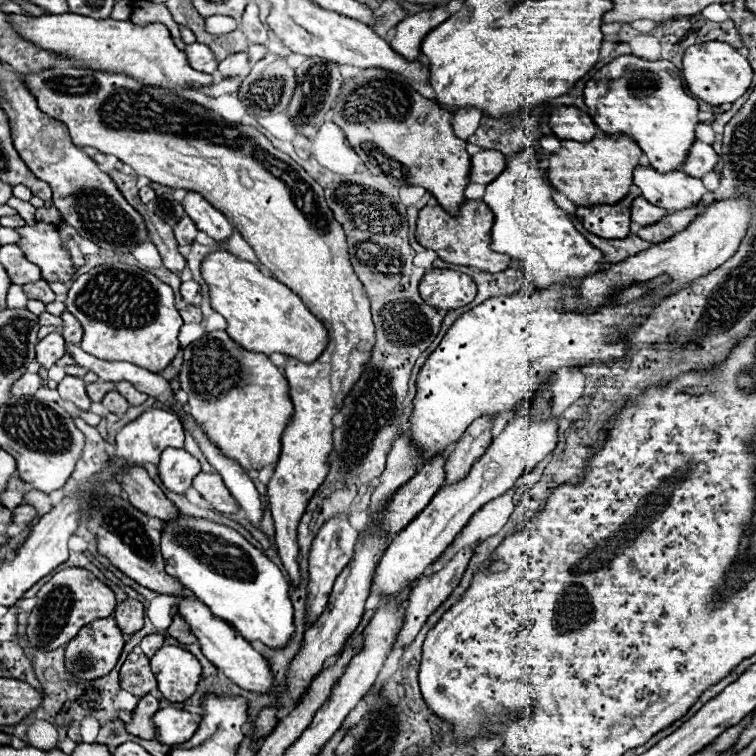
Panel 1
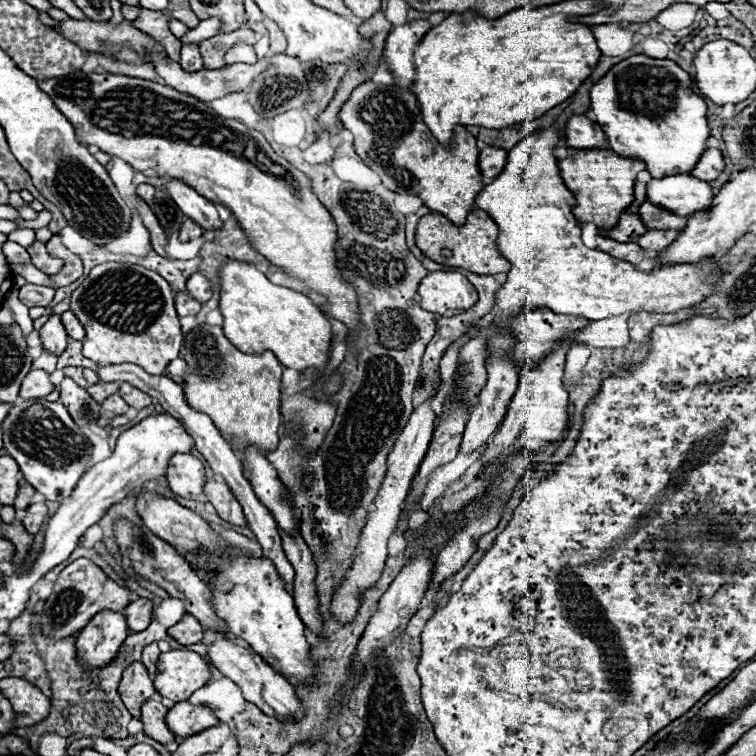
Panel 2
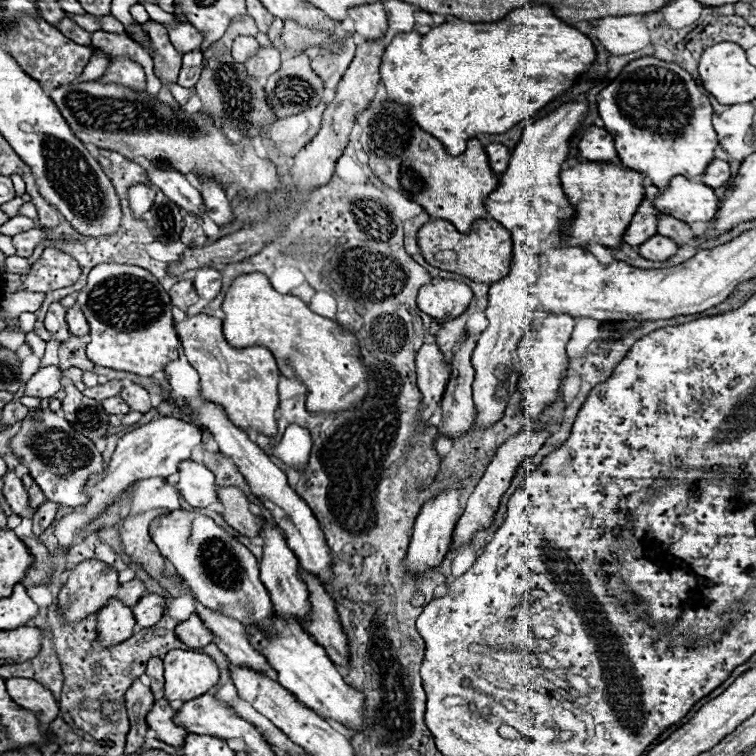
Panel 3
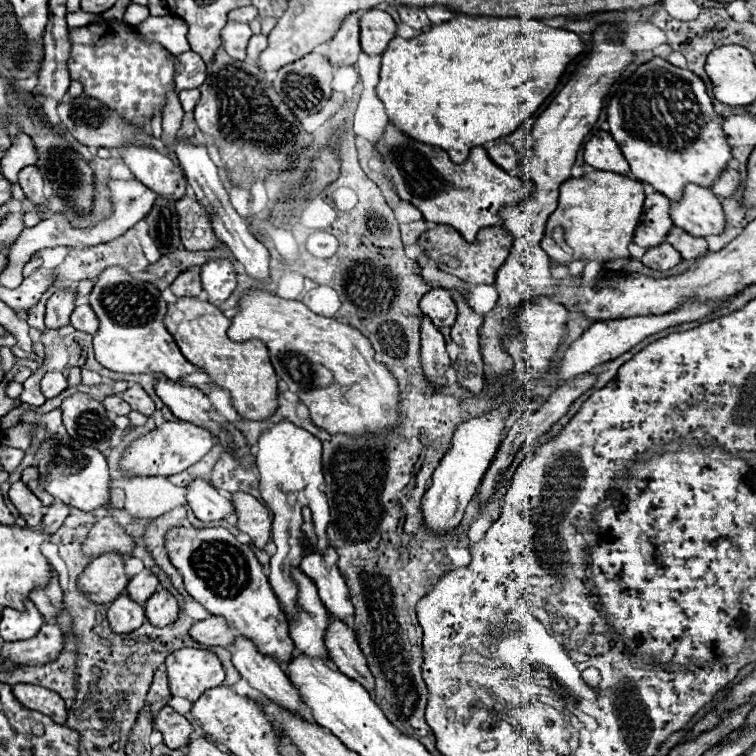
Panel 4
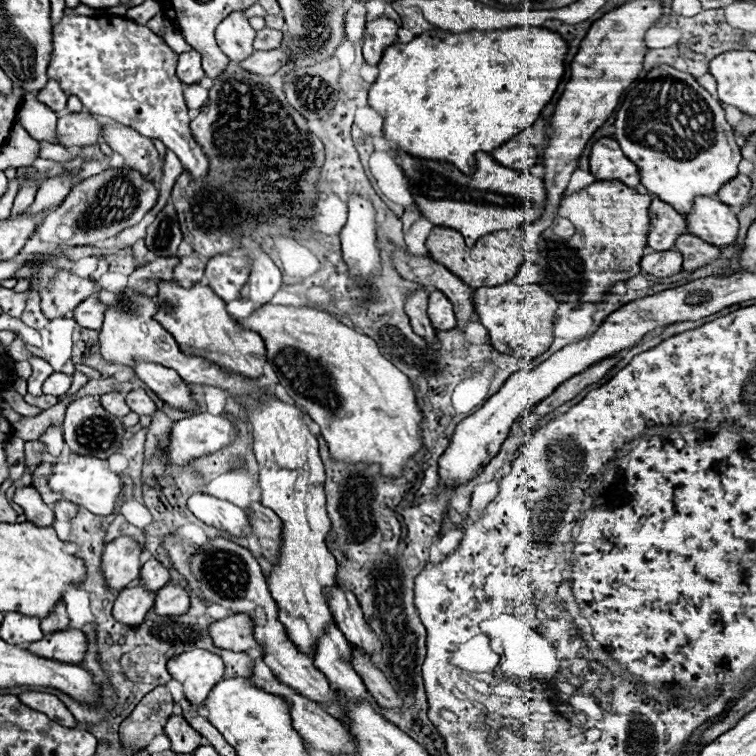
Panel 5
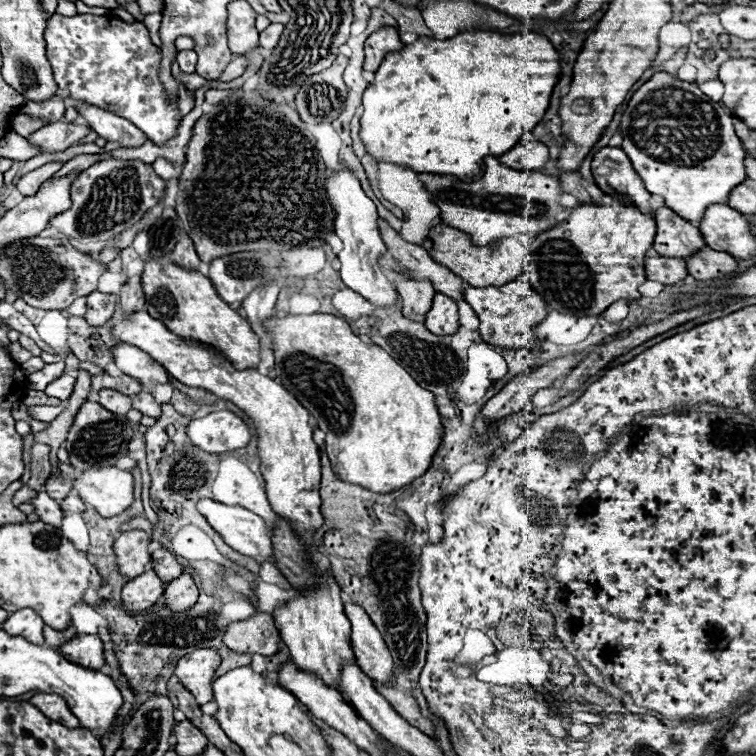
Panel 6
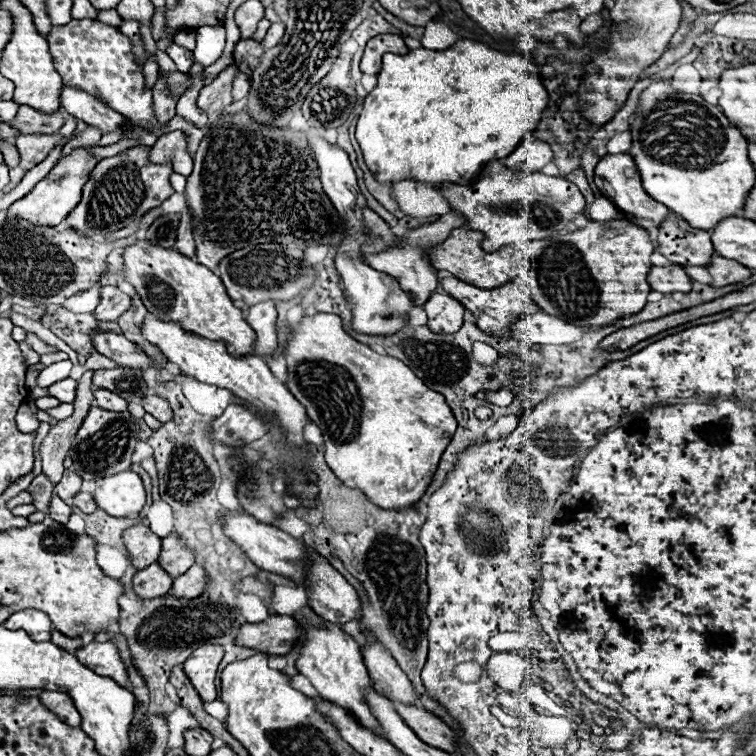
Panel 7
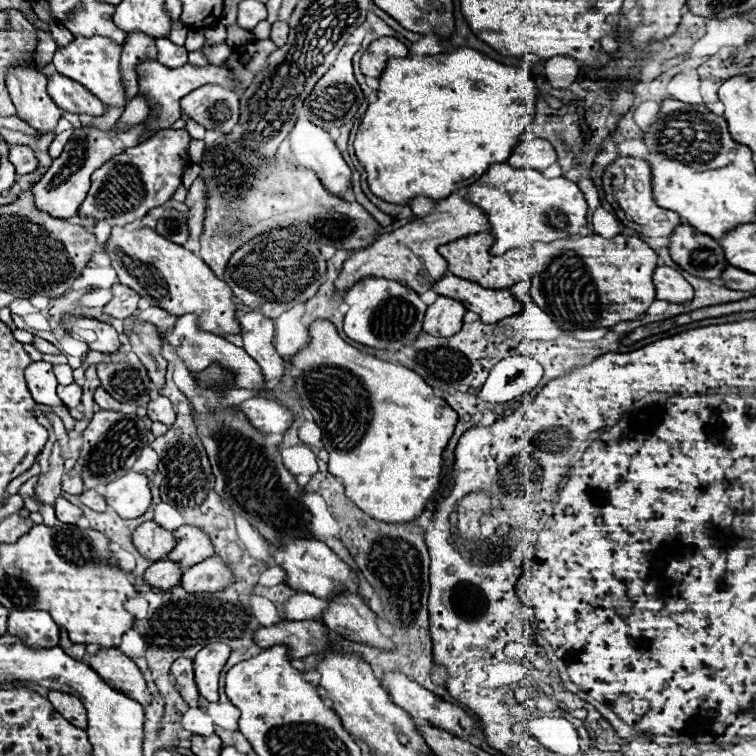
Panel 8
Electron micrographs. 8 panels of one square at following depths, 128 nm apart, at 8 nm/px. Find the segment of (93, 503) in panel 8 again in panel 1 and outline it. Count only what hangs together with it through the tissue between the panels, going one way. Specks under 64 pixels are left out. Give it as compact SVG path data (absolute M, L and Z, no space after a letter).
M20 504L18 508L14 508L14 518L12 518L12 522L14 522L20 530L26 530L26 528L30 526L30 522L32 522L34 516L36 516L34 506L30 506L30 504Z

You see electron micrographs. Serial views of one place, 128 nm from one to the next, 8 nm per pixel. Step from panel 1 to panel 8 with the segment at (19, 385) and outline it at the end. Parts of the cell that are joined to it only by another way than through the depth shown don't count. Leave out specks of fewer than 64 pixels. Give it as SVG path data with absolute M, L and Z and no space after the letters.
M70 384L70 386L58 386L56 388L60 400L68 406L68 408L76 408L80 404L82 398L82 388L78 384Z

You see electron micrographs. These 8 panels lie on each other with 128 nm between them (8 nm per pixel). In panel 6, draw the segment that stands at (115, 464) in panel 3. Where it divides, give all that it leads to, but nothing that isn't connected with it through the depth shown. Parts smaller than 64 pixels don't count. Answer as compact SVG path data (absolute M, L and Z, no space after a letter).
M228 410L194 418L186 426L186 434L190 436L194 446L210 454L244 448L250 442L250 430L244 420Z

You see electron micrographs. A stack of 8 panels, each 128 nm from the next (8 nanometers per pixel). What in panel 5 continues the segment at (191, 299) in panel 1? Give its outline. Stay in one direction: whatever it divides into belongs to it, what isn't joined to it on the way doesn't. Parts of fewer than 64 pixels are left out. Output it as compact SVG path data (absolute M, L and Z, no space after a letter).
M214 256L206 264L206 280L208 286L224 300L236 300L240 296L242 286L250 276L250 262L246 256Z

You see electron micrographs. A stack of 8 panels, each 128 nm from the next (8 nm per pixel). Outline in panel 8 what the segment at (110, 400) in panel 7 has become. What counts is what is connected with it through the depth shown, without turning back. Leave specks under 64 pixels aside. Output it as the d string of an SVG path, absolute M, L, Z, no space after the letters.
M96 388L96 392L94 392L94 400L96 400L96 404L102 408L102 410L106 410L106 408L114 408L114 410L122 410L122 404L118 402L118 400L114 400L106 390L102 390L102 388Z

